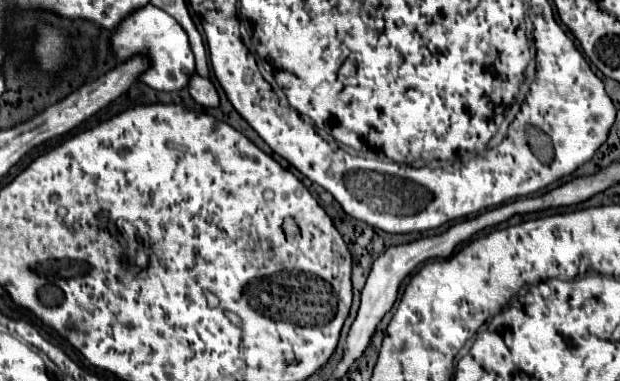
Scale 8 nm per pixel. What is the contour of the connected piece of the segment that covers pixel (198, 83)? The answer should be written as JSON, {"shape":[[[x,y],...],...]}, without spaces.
{"shape":[[[199,74],[191,76],[187,90],[189,90],[191,98],[195,102],[199,102],[201,106],[217,106],[219,104],[219,94],[217,94],[217,90],[215,90],[215,86],[211,84],[209,78],[203,78]]]}

